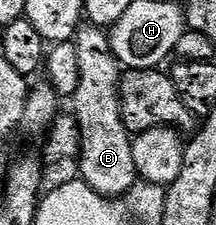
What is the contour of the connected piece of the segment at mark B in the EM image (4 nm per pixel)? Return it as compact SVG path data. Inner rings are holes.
M92 26L78 27L72 42L75 46L75 55L79 57L79 87L75 89L75 94L71 98L71 104L73 104L71 115L77 121L77 133L81 135L79 149L81 172L79 172L79 176L87 186L91 186L91 190L95 190L95 194L121 198L125 193L130 192L139 180L133 153L133 136L125 128L121 114L121 74L123 69L111 50L109 32L106 29Z

